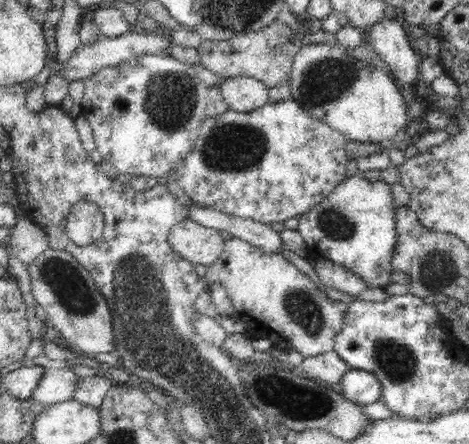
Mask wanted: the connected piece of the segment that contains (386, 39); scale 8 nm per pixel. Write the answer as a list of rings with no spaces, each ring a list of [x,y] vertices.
[[[376,21],[368,31],[368,44],[389,65],[395,81],[401,85],[414,84],[419,78],[418,65],[422,57],[414,52],[408,33],[398,21]]]

